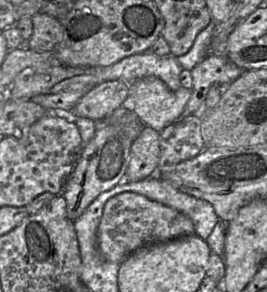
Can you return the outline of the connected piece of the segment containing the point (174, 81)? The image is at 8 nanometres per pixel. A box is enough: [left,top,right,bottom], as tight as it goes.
[102,51,183,91]

